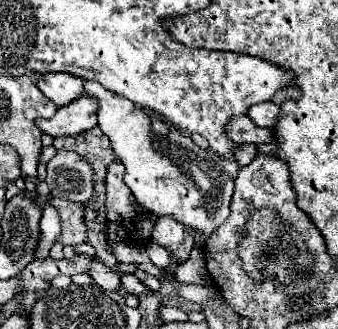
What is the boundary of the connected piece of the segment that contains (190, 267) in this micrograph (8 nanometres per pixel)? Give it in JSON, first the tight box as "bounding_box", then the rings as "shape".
{"bounding_box":[175,247,207,285],"shape":[[[194,247],[190,253],[189,259],[175,268],[175,276],[178,281],[203,285],[206,283],[205,277],[207,270],[205,267],[205,257],[202,249]]]}

